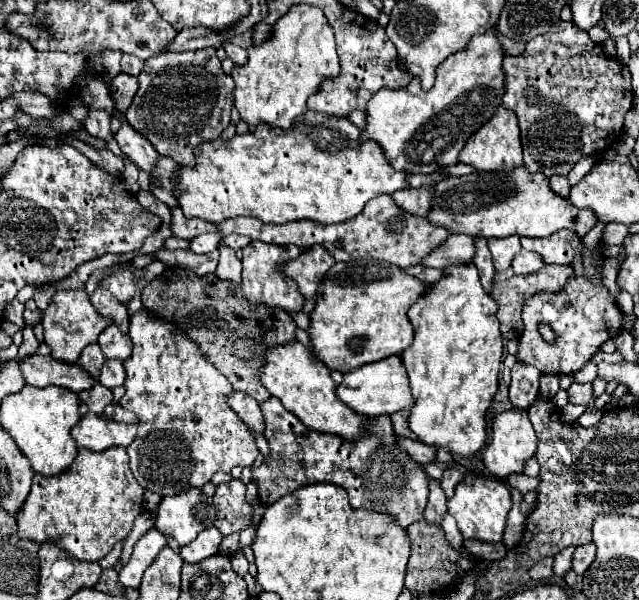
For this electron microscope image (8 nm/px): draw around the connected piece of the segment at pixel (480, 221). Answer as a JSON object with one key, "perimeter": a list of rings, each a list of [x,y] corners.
{"perimeter":[[[526,167],[494,173],[474,171],[466,177],[440,181],[428,219],[438,227],[470,237],[550,237],[560,229],[570,229],[584,237],[598,221],[590,209],[578,209],[568,199],[556,195],[544,173],[530,173]]]}

